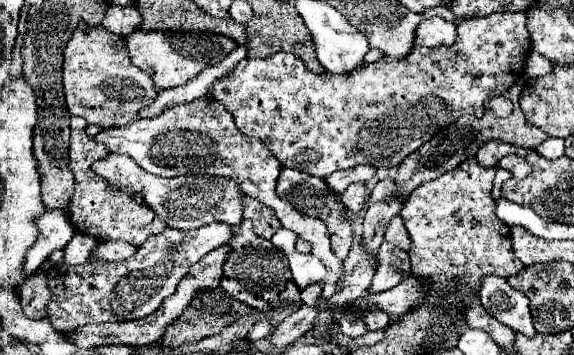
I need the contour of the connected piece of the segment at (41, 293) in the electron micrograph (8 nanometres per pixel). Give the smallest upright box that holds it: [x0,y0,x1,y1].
[19,270,51,320]

